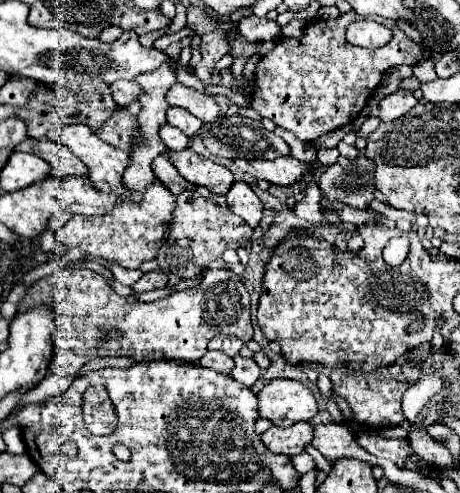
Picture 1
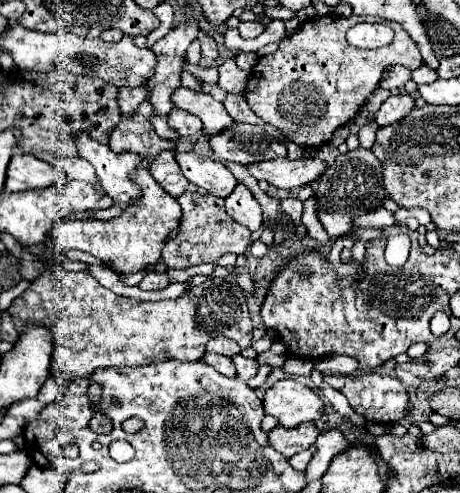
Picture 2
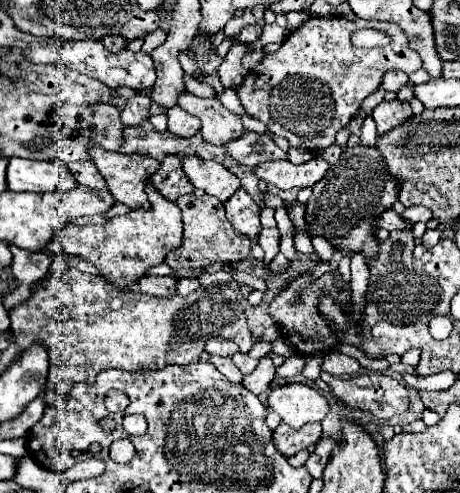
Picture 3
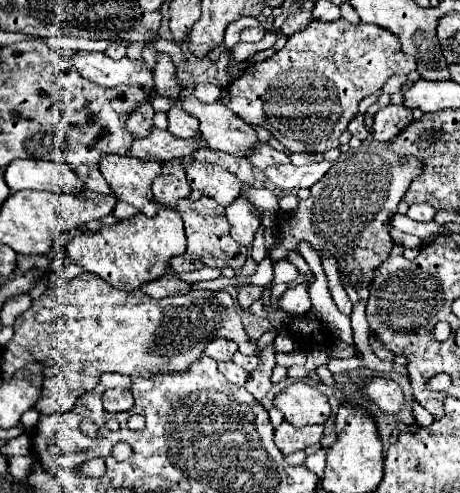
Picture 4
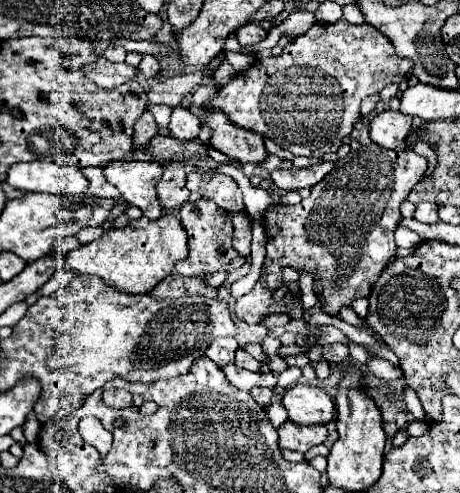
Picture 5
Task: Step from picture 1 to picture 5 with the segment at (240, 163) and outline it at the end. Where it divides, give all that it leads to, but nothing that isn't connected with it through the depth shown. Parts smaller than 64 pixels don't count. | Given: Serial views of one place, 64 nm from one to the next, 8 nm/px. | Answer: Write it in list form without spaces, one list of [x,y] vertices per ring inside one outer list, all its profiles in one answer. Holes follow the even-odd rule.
[[[318,162],[308,168],[288,168],[288,170],[278,168],[270,172],[270,178],[280,190],[286,190],[286,192],[300,190],[300,188],[312,188],[332,170],[332,166],[334,162]]]

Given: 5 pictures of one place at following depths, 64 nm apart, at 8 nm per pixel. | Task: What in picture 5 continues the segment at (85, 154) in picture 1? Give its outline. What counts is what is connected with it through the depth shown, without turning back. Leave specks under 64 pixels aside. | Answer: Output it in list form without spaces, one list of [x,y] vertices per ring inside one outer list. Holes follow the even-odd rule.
[[[112,160],[104,166],[104,176],[120,190],[124,202],[138,206],[146,218],[156,220],[162,214],[154,190],[162,176],[162,166],[158,162]]]

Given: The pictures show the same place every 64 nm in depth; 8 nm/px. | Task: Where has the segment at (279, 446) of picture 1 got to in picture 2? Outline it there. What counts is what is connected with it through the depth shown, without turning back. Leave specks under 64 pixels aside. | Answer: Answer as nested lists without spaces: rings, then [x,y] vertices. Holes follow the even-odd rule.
[[[304,422],[296,428],[276,426],[268,432],[268,440],[272,448],[276,448],[276,452],[284,454],[286,458],[292,458],[294,454],[310,448],[316,442],[318,434],[320,430],[314,426],[314,422]]]

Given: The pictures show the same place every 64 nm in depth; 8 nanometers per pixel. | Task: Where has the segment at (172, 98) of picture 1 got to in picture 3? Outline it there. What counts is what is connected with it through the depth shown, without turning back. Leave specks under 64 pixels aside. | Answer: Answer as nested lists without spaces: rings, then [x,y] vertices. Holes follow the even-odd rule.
[[[184,90],[178,96],[178,106],[190,112],[192,116],[200,118],[202,122],[200,134],[206,142],[214,146],[222,146],[244,132],[240,118],[232,114],[228,108],[224,108],[218,98],[198,98],[188,90]]]

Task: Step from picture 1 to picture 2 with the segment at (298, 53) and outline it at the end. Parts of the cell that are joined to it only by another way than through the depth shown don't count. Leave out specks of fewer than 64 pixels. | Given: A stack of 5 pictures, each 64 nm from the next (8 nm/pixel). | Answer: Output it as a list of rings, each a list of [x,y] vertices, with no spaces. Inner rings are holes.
[[[352,14],[350,18],[344,16],[314,16],[310,20],[306,20],[302,24],[302,28],[292,34],[286,36],[284,40],[280,40],[278,50],[274,54],[262,56],[258,60],[258,64],[252,68],[244,98],[250,104],[250,108],[268,124],[276,126],[288,140],[292,140],[298,146],[308,146],[308,148],[318,148],[324,142],[328,142],[332,138],[332,132],[338,126],[348,124],[356,112],[364,106],[364,102],[368,100],[368,96],[378,88],[380,82],[380,74],[384,70],[388,70],[394,64],[402,64],[406,68],[420,68],[422,64],[422,56],[420,50],[416,48],[416,42],[410,40],[408,32],[404,32],[404,28],[396,22],[388,21],[388,26],[394,30],[394,40],[384,46],[384,48],[376,48],[376,50],[362,50],[362,48],[354,48],[346,42],[346,30],[354,24],[361,22],[382,23],[382,19],[374,16],[359,16]]]

